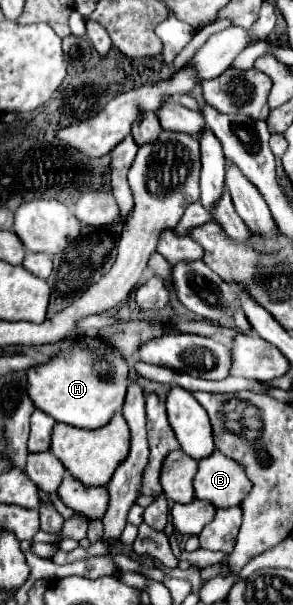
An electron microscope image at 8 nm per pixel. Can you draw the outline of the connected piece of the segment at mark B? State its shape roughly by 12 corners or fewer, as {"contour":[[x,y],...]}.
{"contour":[[218,450],[198,460],[194,494],[240,504],[252,482]]}

